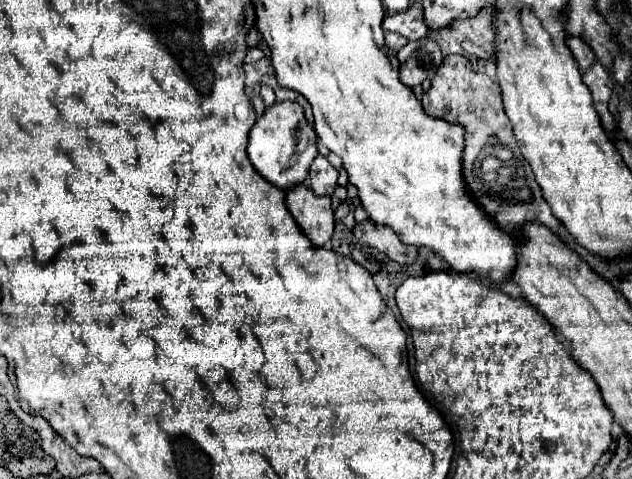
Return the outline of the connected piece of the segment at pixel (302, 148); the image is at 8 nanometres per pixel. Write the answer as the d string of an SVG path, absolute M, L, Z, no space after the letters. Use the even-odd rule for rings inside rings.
M275 102L255 122L249 132L247 154L255 170L281 190L301 184L307 178L307 168L317 156L317 134L305 120L303 108L297 102Z

